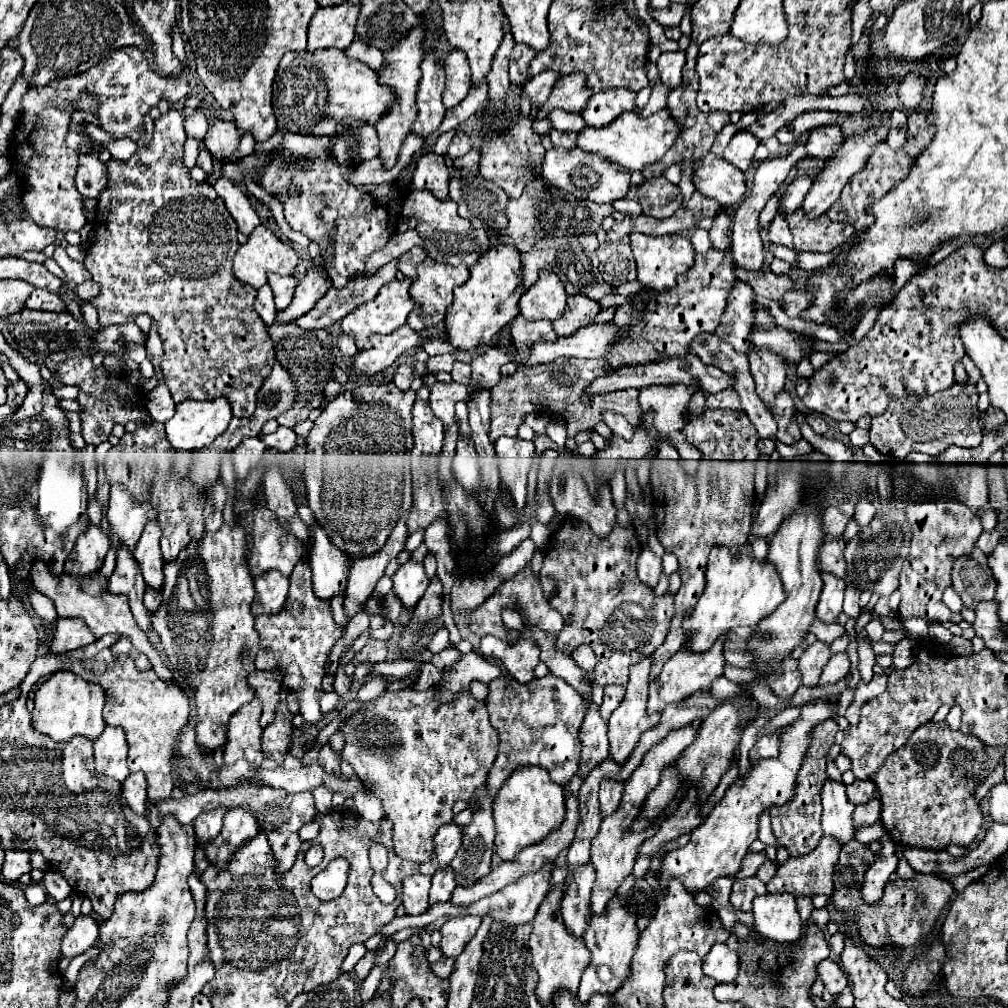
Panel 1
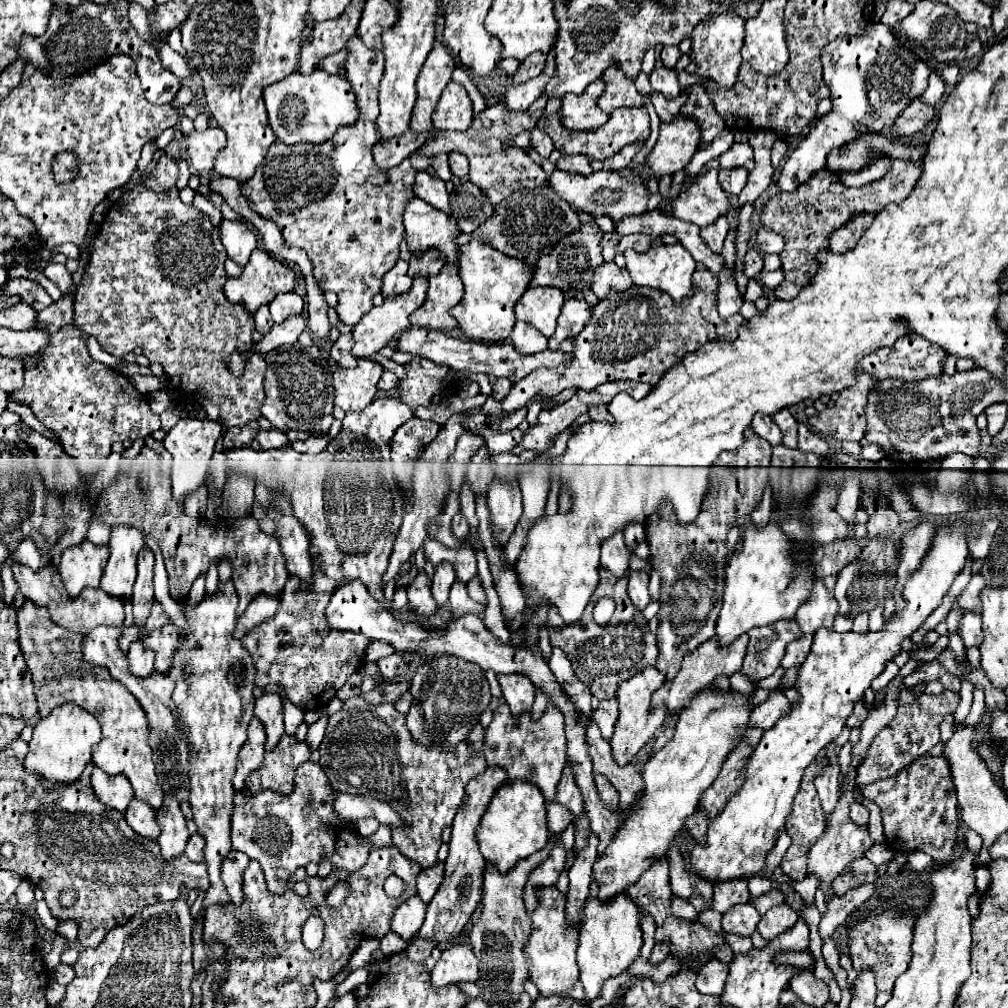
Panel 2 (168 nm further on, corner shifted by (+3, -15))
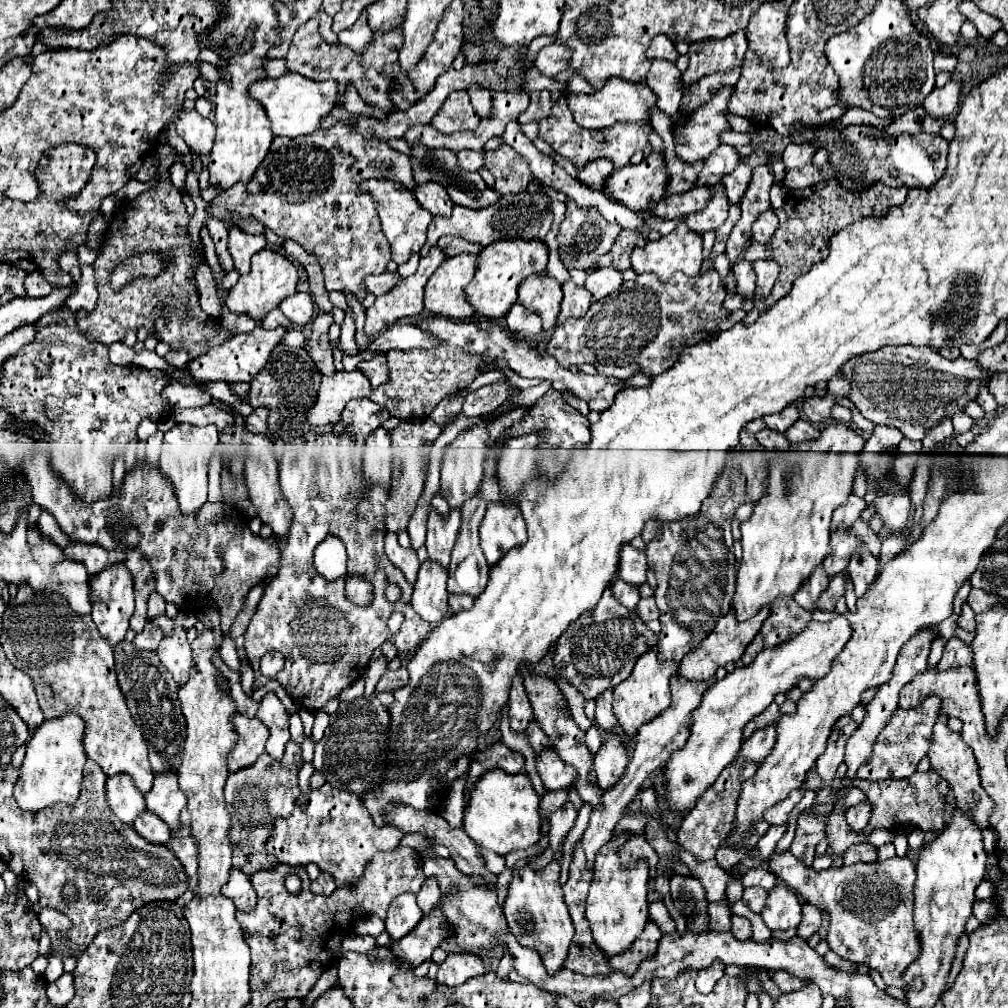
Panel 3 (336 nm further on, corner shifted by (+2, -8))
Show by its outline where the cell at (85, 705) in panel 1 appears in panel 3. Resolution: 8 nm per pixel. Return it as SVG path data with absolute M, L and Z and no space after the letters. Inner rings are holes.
M67 712L57 720L45 720L27 742L27 754L15 782L15 800L23 810L39 812L55 802L73 804L81 792L83 766L87 762L81 736L85 734L85 720Z

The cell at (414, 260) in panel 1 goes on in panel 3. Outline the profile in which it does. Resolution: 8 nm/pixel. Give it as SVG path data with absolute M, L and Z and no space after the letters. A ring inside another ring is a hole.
M383 272L379 276L367 276L365 278L365 288L369 292L373 292L375 296L381 296L381 294L389 292L401 280L403 280L403 276L399 272Z

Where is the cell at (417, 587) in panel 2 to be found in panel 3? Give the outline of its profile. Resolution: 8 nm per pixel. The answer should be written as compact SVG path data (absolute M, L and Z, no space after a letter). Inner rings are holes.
M431 560L423 562L411 598L411 606L423 620L435 624L445 618L445 614L449 612L445 588L447 588L447 570Z

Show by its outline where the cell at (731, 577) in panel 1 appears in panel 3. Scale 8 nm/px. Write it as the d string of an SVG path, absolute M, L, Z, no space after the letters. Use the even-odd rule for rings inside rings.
M829 424L815 442L789 446L789 450L801 452L783 452L769 460L767 494L755 504L751 518L740 524L743 555L731 604L737 620L749 620L763 606L773 604L777 598L793 598L797 588L801 588L801 584L825 560L825 556L831 554L831 514L837 506L845 504L847 496L851 494L851 484L859 466L859 452L863 452L863 444L863 436L845 424Z

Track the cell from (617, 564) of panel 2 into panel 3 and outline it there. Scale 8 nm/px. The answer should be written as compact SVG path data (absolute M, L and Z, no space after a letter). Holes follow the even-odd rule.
M631 544L621 546L621 560L617 568L617 578L641 586L645 582L645 570L647 570L647 556L645 552L635 550Z

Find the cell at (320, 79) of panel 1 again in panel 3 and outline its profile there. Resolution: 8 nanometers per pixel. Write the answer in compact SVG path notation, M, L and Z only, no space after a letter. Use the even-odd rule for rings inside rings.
M283 74L279 78L265 78L249 86L249 94L259 100L271 120L275 136L301 136L319 130L321 120L337 106L337 82L335 80L309 80L299 74Z

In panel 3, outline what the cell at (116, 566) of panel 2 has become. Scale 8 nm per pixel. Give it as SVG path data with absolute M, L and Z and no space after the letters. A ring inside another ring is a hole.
M125 562L113 564L105 570L101 570L97 576L91 578L91 588L93 588L93 602L105 602L105 606L93 606L93 622L97 624L101 636L109 640L111 646L123 640L127 628L129 628L129 618L135 608L135 592L133 592L133 578L129 576L129 570L125 568Z

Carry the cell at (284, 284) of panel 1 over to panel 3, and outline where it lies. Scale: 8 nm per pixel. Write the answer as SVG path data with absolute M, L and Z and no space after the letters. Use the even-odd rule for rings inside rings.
M303 292L287 296L285 300L281 300L279 308L293 324L307 324L315 316L315 304L311 300L311 294L303 294Z

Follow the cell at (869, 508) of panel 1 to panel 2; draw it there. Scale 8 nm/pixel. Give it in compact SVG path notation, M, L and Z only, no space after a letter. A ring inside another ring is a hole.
M891 507L878 508L868 519L868 537L890 537L896 531L900 518Z

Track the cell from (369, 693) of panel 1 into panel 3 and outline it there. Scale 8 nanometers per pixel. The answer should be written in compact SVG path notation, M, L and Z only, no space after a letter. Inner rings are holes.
M401 668L401 676L399 672L391 672L391 674L385 674L379 682L377 682L377 692L383 692L383 690L395 690L399 686L405 686L409 680L409 674L405 668Z

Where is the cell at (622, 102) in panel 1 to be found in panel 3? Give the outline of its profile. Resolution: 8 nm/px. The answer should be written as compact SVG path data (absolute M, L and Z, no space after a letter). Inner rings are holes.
M563 96L559 100L555 100L553 108L551 108L551 116L539 120L539 136L563 158L571 160L577 168L585 166L589 160L595 158L607 158L615 164L615 168L623 168L629 164L629 158L643 150L649 142L649 134L651 134L653 126L649 120L639 120L639 122L621 122L621 124L613 124L609 128L601 128L597 132L589 130L589 128L581 128L575 120L573 114L567 106L567 102L563 102Z

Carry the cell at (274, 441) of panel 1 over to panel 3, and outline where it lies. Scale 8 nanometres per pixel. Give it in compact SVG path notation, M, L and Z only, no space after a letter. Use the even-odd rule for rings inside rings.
M267 408L253 410L253 414L247 416L247 430L251 434L269 434L267 418L269 418L269 410Z

